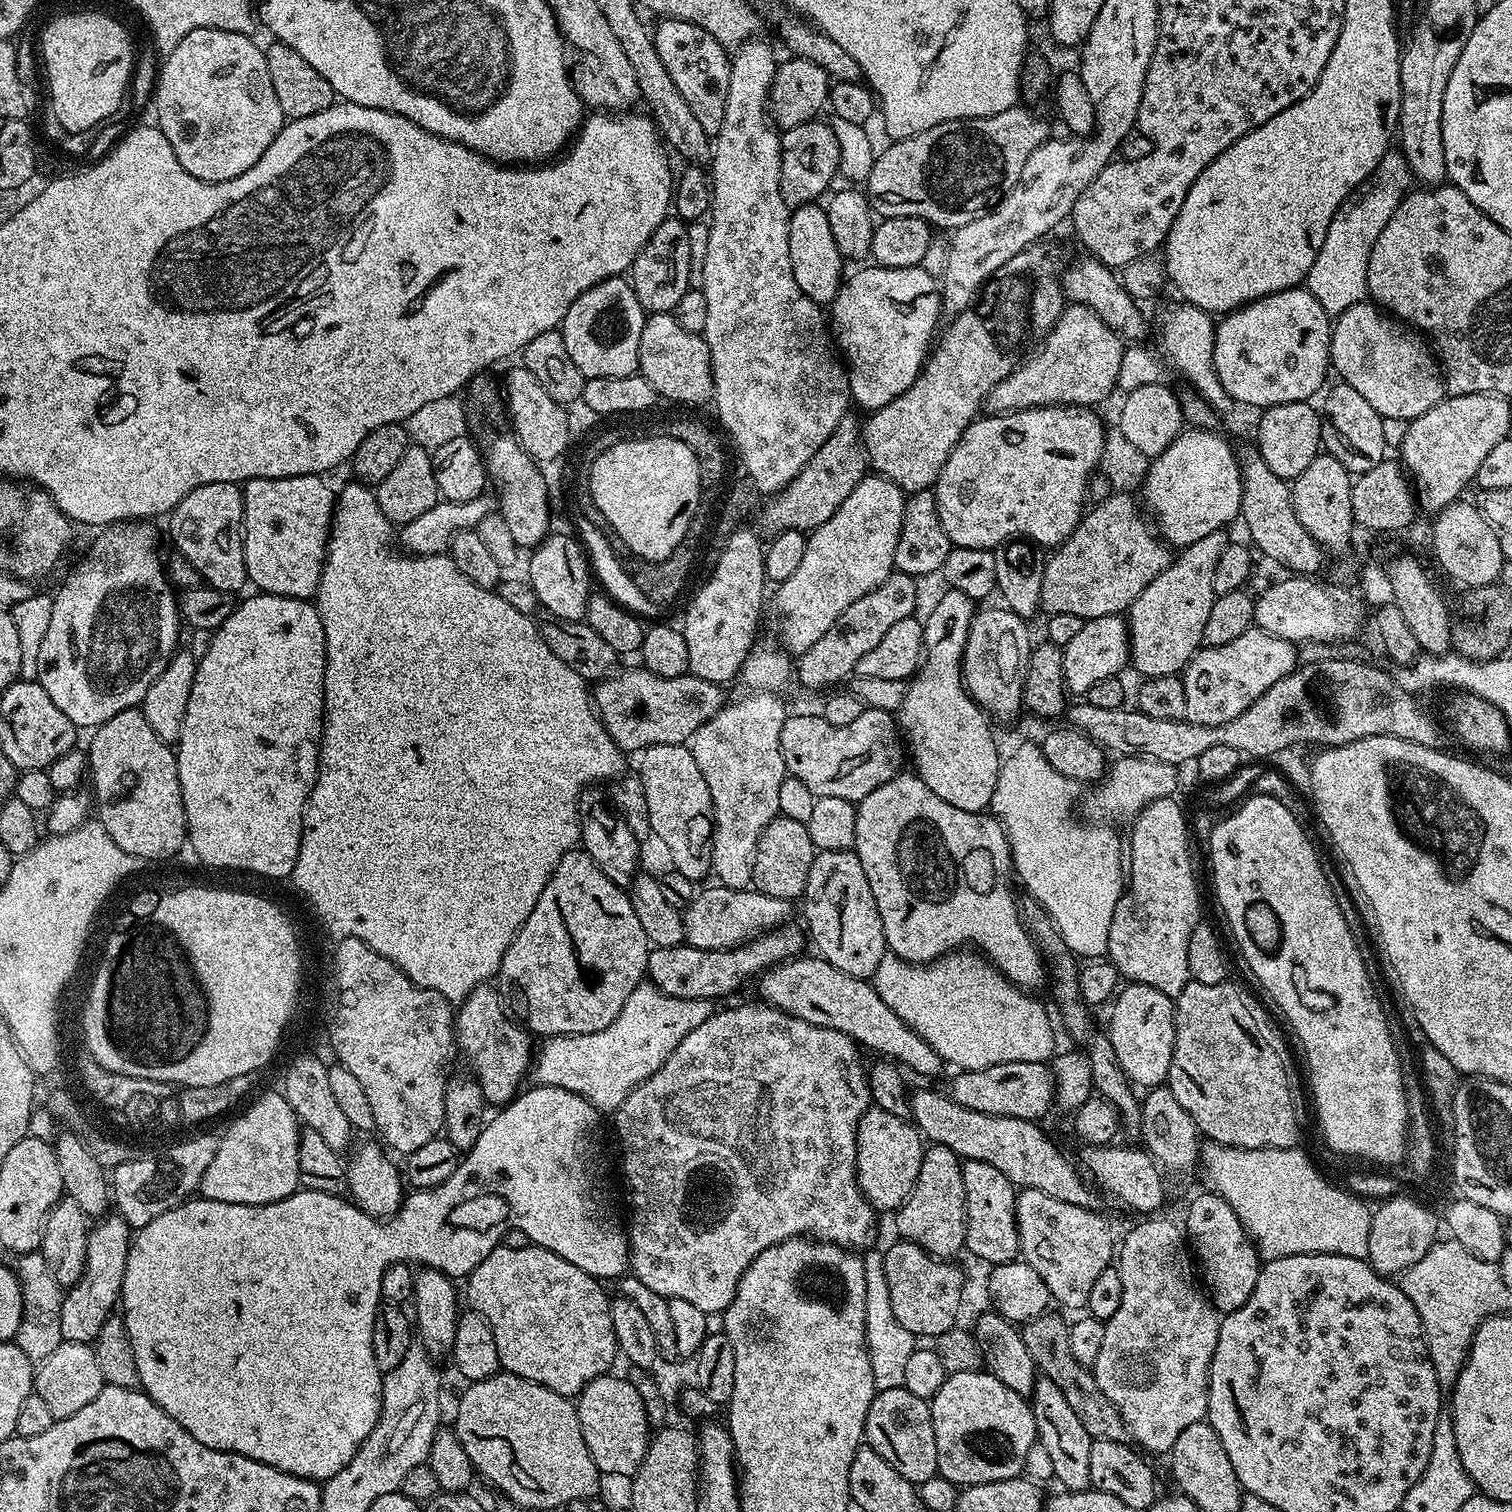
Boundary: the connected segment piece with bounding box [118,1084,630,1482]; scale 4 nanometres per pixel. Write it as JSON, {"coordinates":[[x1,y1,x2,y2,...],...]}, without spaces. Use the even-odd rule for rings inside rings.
{"coordinates":[[539,1086,525,1087,515,1098,508,1101,499,1109,500,1112,496,1117,489,1119,484,1125,482,1134,478,1134,478,1138,474,1142,474,1146,467,1149,463,1153,462,1159,457,1163,454,1174,450,1174,450,1178,446,1178,446,1182,442,1182,433,1188,422,1188,412,1190,405,1195,404,1202,400,1209,393,1216,384,1219,366,1214,362,1209,357,1208,351,1199,345,1198,343,1195,332,1195,330,1193,309,1192,307,1190,297,1190,292,1195,282,1198,278,1202,270,1202,269,1204,239,1204,238,1202,214,1202,213,1200,205,1200,203,1198,189,1198,183,1204,174,1206,170,1210,166,1210,166,1214,158,1214,158,1218,154,1218,154,1222,150,1222,146,1227,139,1229,131,1237,128,1245,128,1257,126,1258,126,1274,119,1277,120,1284,120,1304,124,1307,124,1316,122,1315,122,1323,128,1337,130,1338,130,1346,134,1350,134,1363,138,1366,138,1378,140,1379,140,1388,146,1393,150,1399,158,1405,163,1412,170,1414,170,1418,174,1418,174,1422,178,1422,178,1426,182,1426,190,1434,194,1434,194,1438,198,1438,198,1442,202,1442,202,1446,210,1446,214,1450,222,1450,223,1452,233,1452,234,1454,242,1454,246,1458,254,1458,258,1462,262,1462,266,1466,274,1466,278,1470,282,1470,286,1474,294,1474,301,1476,307,1480,315,1480,323,1482,329,1480,334,1474,338,1474,338,1470,342,1470,350,1462,350,1458,354,1458,354,1454,358,1450,358,1446,362,1446,362,1442,370,1434,370,1430,374,1430,374,1426,380,1417,382,1410,382,1386,384,1378,378,1363,375,1362,374,1346,374,1326,376,1312,382,1305,382,1274,386,1274,386,1270,391,1264,411,1261,412,1252,424,1252,424,1264,427,1267,438,1270,442,1274,453,1278,467,1278,477,1266,484,1261,495,1248,501,1247,505,1234,512,1228,522,1230,522,1234,526,1234,526,1238,538,1248,545,1248,554,1254,558,1254,562,1258,566,1258,566,1262,574,1262,574,1266,578,1266,586,1274,596,1277,601,1282,615,1281,617,1278,625,1275,630,1268,630,1253,628,1250,628,1233,623,1223,616,1221,614,1213,608,1209,608,1204,604,1201,604,1192,600,1189,600,1184,596,1181,596,1131,600,1128,601,1113,596,1111,596,1107,586,1098,582,1098,578,1094,574,1094,570,1090,562,1090,558,1086]]}

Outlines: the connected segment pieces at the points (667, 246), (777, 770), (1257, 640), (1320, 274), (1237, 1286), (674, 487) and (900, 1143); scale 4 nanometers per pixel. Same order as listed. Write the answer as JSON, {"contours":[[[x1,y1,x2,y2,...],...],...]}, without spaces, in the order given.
{"contours":[[[679,218,663,220,658,228,654,230,654,234,650,234,646,246,642,246,642,250,634,258,630,269,630,283,634,294,638,294,638,302,642,302,645,313,672,312,678,306,682,294,686,294,693,283,692,240,688,237,688,228,689,225]],[[757,643,740,668,739,683,744,683,749,692,744,692,736,701,725,703,709,721,698,726,698,730,690,739,690,747,694,754,694,762,698,762,698,770,702,770,702,778,706,778,706,786,710,786,712,799,712,859,711,875,717,876,719,883,725,888,748,888,754,874,754,854,758,850,758,842,770,826,774,817,780,815,778,810,778,789,786,775,784,759,780,749,780,735,786,719,784,700,776,691,794,676,794,660,783,647,775,643]],[[1255,626,1249,628,1246,634,1238,634,1234,642,1226,642,1226,646,1201,647,1192,655,1191,662,1182,673,1186,690,1186,719,1191,724,1218,726,1238,718,1238,714,1262,698,1274,682,1296,671,1296,652,1297,645]],[[1390,150,1382,162,1378,162,1376,171,1363,187,1345,200,1334,214,1326,230,1326,242,1322,242,1322,250,1318,250,1318,258,1314,258,1314,266,1310,266,1306,281,1308,292,1318,298,1322,310,1326,310,1329,317,1337,318,1368,296,1370,250,1378,234,1386,230,1390,214,1394,214,1396,207,1404,201,1413,184,1414,177,1403,152]],[[1204,1190,1201,1196,1196,1196,1189,1202,1188,1213,1182,1219,1182,1228,1198,1261,1198,1272,1212,1301,1212,1307,1220,1314,1241,1308,1246,1298,1254,1294,1254,1282,1258,1282,1262,1257,1248,1237,1248,1231,1242,1226,1238,1214,1234,1214,1234,1210,1217,1192]],[[642,437,617,442,605,452,598,454,589,472,589,490,592,495,591,507,600,511,599,519,612,527,611,535,621,540,633,553,633,557,642,560,664,560,673,554,675,547,683,540,698,510,700,492,700,474,698,458,686,442,672,437]],[[870,1106,865,1110,856,1131,856,1181,860,1187,860,1193,870,1201,873,1208,877,1210,899,1209,904,1199,910,1194,910,1190,914,1190,918,1170,924,1161,925,1147,925,1141,915,1124,898,1118,898,1114,890,1114,887,1110,875,1106]]]}

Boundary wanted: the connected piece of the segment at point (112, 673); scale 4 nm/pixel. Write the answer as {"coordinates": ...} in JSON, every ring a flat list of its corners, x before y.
{"coordinates":[[125,520,118,524,101,527,97,531,100,533,93,538,88,553,69,570,68,577,61,582,60,589,52,596,53,610,51,611,50,626,46,629,46,638,42,639,42,646,39,647,36,680,42,686,42,690,46,690,46,694,50,694,54,706,58,706,58,710,62,710,62,714,66,714,66,718,70,718,70,722,74,722,77,729,95,730,110,718,114,718,114,714,127,708,137,707,143,701,146,690,150,690,154,678,158,678,158,674,162,674,162,670,166,670,168,661,177,651,178,645,176,643,180,640,180,628,182,629,178,596,174,591,172,581,168,579,162,556,160,560,160,552,156,549,156,528,154,525,155,523,142,520]]}

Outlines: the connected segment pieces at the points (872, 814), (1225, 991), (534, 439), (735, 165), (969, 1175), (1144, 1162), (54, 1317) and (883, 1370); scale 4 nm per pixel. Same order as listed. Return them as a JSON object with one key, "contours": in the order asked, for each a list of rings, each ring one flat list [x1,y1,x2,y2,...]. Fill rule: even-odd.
{"contours":[[[901,771,888,782,882,782,866,798,856,804,856,821,854,822,854,838,856,839,854,851,858,862,862,862,862,870,866,870,866,882,870,882,870,891,874,894,874,902,878,902,878,914,882,918,884,943,887,951,900,960,909,960,911,964,929,964,938,960,948,952,957,951,961,946,975,946,983,955,987,956,1008,979,1014,981,1025,990,1036,990,1040,983,1046,980,1046,961,1040,947,1032,939,1032,935,1024,929,1024,919,1020,917,1020,904,1016,900,1016,892,1012,889,1014,884,1014,869,1012,866,1012,851,1010,842,1004,833,1000,821,991,814,977,814,958,810,958,806,950,806,950,802,942,802,922,778,911,771]],[[1192,980,1174,997,1176,1006,1176,1037,1174,1054,1170,1062,1166,1086,1178,1098,1178,1103,1186,1109,1186,1114,1194,1118,1197,1133,1214,1144,1225,1144,1231,1148,1294,1148,1300,1141,1300,1120,1296,1117,1296,1100,1292,1097,1292,1080,1288,1077,1288,1044,1284,1036,1272,1025,1268,1012,1247,992,1233,982,1223,984,1203,984]],[[516,366,508,372,504,384,502,380,502,400,506,405,506,416,510,421,511,431,516,433,516,441,523,446,537,462,556,460,569,451,573,443,572,428,568,425,569,409,563,404,554,402,545,388,522,366]],[[753,38,735,49,731,57,730,84,726,95,725,117,722,121,722,128,718,130,712,145,712,158,710,161,710,183,712,186,712,206,710,209,710,221,712,225,708,228,708,241,704,244,704,269,699,269,698,276,704,279,702,291,706,298,706,326,703,330,704,341,708,344,710,358,712,359,712,394,714,405,716,404,715,415,723,429,736,444,736,451,739,452,745,470,749,478,756,484,757,493,775,494,784,488,795,478,806,466,810,458,834,434,834,430,842,422,842,418,849,411,852,395,848,385,848,373,841,357,834,351,833,341,830,339,830,328,826,323,826,316,822,313,821,305,816,304,806,294,802,294,798,282,794,282,794,270,790,266,790,230,788,229,788,217,790,209,788,203,782,198,780,193,780,171,782,162,780,161,780,138,781,133,774,127,770,115,770,101,768,91,774,82,778,56,772,53,772,48,768,44,763,44,759,38]],[[964,1160,962,1182,966,1190,966,1234,964,1248,972,1251,988,1266,1005,1264,1020,1256,1020,1235,1016,1225,1016,1198,1018,1189,1015,1184,994,1166,977,1160]],[[1088,1146,1083,1150,1083,1167,1092,1171,1091,1179,1101,1193,1105,1192,1112,1200,1117,1200,1124,1208,1140,1214,1156,1214,1164,1204,1165,1177,1155,1160,1144,1151,1143,1147,1116,1148,1117,1146]],[[39,1250,22,1252,13,1255,11,1259,10,1267,22,1286,22,1322,18,1322,18,1334,14,1342,28,1360,39,1362,49,1354,54,1354,54,1350,58,1350,58,1346,64,1343,62,1306,66,1303,66,1296,54,1274,50,1274,50,1266,46,1266,46,1258]],[[883,1251,863,1253,866,1270,866,1342,870,1354,870,1370,874,1370,877,1392,902,1388,906,1382,906,1362,918,1347,918,1337,894,1318,890,1306,890,1286,886,1286,886,1266]]]}

